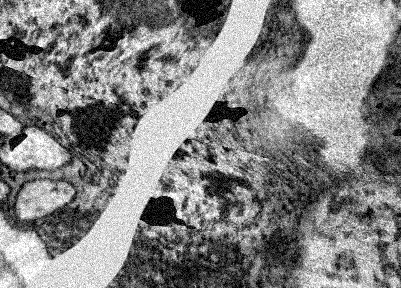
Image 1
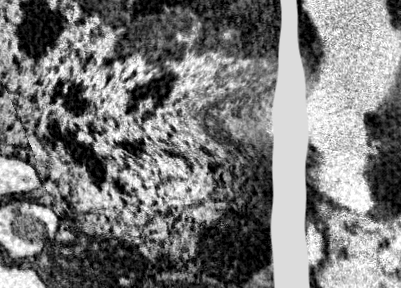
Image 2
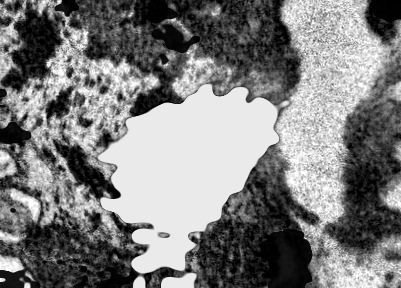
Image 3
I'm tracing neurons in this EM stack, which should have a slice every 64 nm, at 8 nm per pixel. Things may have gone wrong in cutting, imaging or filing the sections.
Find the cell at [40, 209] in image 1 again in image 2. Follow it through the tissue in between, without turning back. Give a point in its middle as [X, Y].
[22, 228]

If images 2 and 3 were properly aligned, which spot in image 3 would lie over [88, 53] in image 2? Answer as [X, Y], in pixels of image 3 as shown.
[86, 67]

